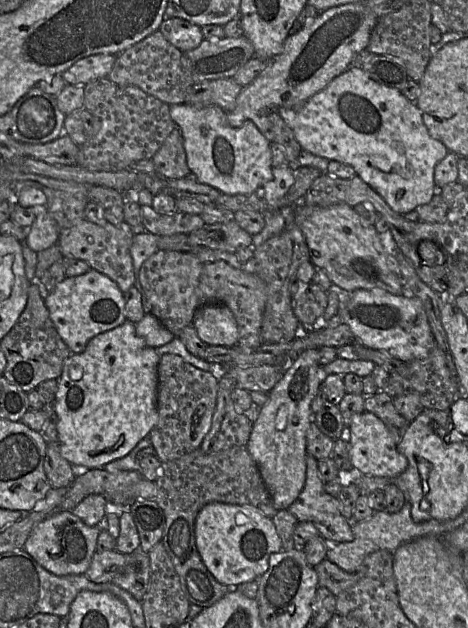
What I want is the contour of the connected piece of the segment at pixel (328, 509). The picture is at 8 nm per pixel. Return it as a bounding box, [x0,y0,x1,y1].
[287,454,354,543]

